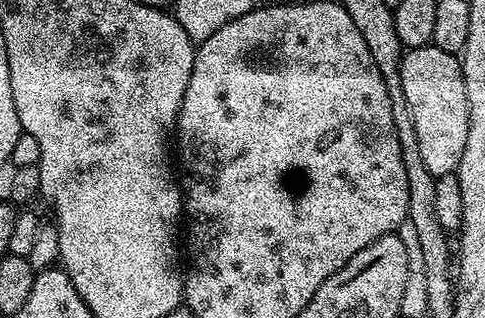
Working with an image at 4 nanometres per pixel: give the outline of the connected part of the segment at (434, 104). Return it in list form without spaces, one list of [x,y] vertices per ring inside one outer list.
[[[433,44],[422,46],[407,50],[400,57],[399,75],[409,112],[413,112],[417,148],[421,151],[425,168],[433,172],[435,179],[456,173],[465,152],[465,140],[469,140],[469,100],[465,92],[462,61]]]

